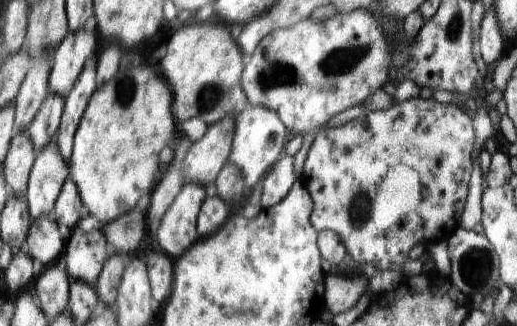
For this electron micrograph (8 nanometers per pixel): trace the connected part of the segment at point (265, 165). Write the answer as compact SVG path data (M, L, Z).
M250 106L235 116L236 127L228 162L240 169L246 191L262 179L262 175L278 164L278 157L286 145L286 126L283 120L271 109Z

